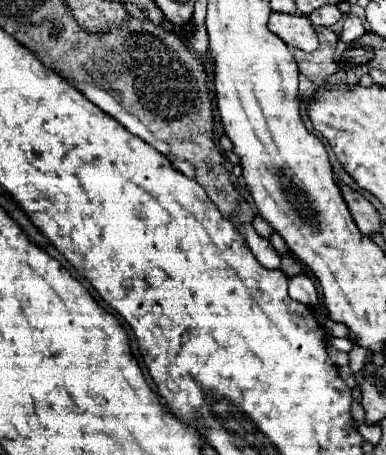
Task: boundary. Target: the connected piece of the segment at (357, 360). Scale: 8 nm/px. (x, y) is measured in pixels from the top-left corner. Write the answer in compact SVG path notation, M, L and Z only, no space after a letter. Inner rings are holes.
M354 346L348 356L350 356L350 364L348 366L350 366L352 374L358 374L364 368L366 360L370 358L370 352L366 348L362 348L362 346Z

